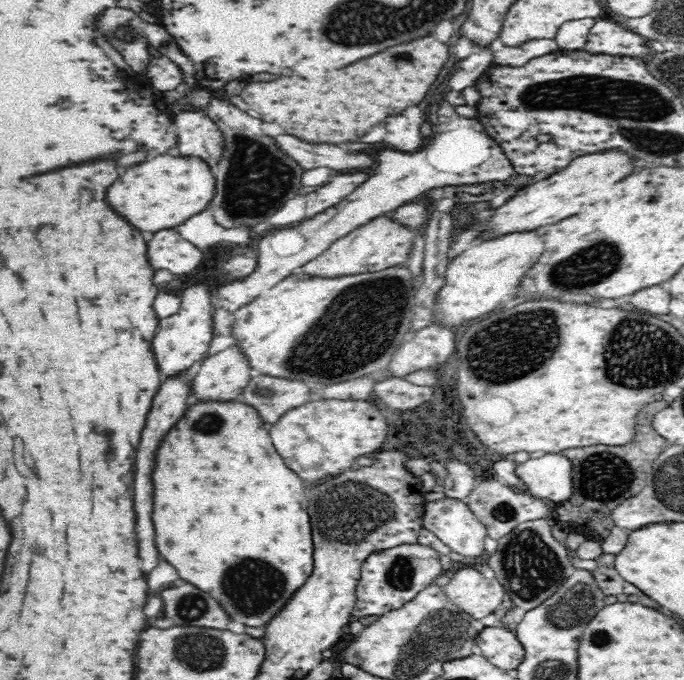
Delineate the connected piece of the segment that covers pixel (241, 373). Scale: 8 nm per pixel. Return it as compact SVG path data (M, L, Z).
M238 343L207 357L192 380L193 399L232 400L250 382L250 359Z

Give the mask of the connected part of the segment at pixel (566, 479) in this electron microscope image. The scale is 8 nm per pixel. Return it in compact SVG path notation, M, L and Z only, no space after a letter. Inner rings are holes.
M546 453L542 458L532 458L521 464L516 463L513 472L516 479L518 478L524 485L524 493L536 500L557 503L566 500L572 492L572 464L561 453Z

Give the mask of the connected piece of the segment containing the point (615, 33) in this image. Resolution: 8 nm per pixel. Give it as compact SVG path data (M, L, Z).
M599 20L591 24L585 44L588 52L644 58L651 53L647 40L620 27L616 22Z

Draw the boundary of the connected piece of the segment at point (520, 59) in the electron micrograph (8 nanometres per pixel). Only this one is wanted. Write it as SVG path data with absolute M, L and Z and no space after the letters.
M544 38L538 40L528 40L528 42L518 46L502 46L500 50L494 52L493 63L508 64L512 66L524 66L532 58L550 54L559 46L552 40Z

